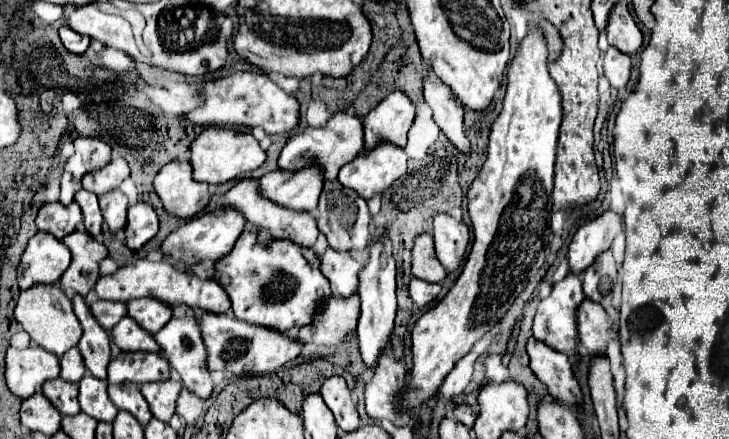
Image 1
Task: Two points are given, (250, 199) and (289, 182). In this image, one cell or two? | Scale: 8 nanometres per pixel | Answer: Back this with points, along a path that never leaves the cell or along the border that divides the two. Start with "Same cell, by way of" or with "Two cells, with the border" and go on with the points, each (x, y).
Two cells, with the border (258, 181), (259, 191), (262, 193), (262, 196), (266, 197), (266, 200), (274, 201), (274, 204), (282, 205), (282, 208), (298, 212), (310, 212)

